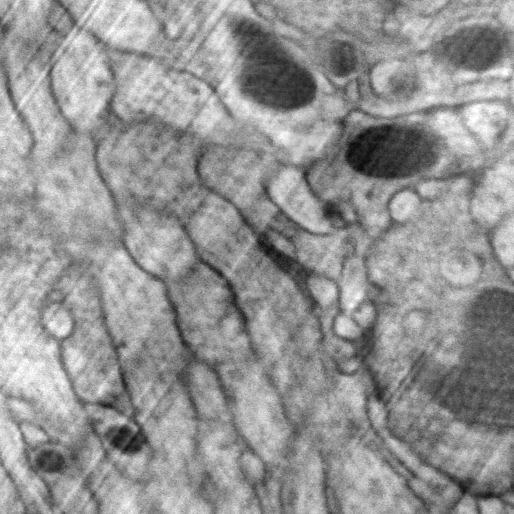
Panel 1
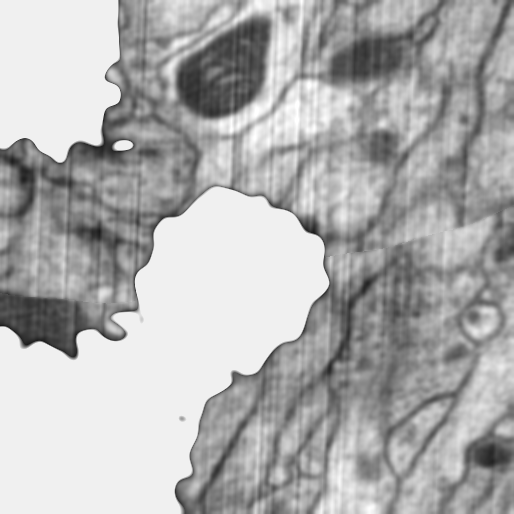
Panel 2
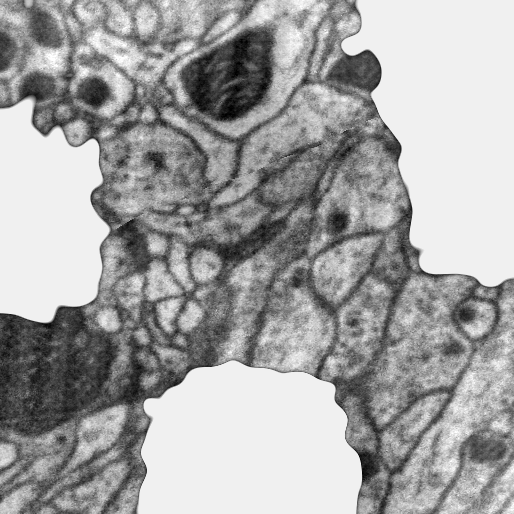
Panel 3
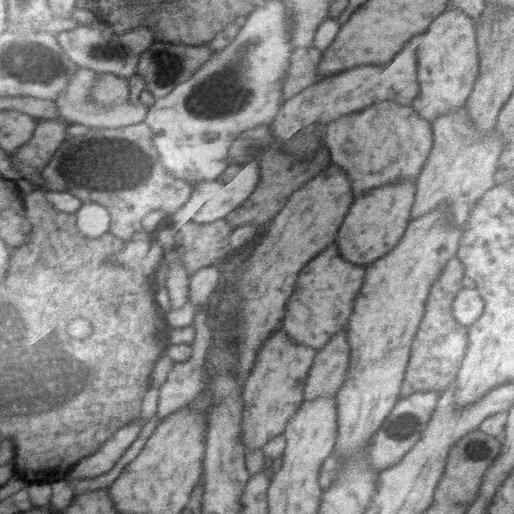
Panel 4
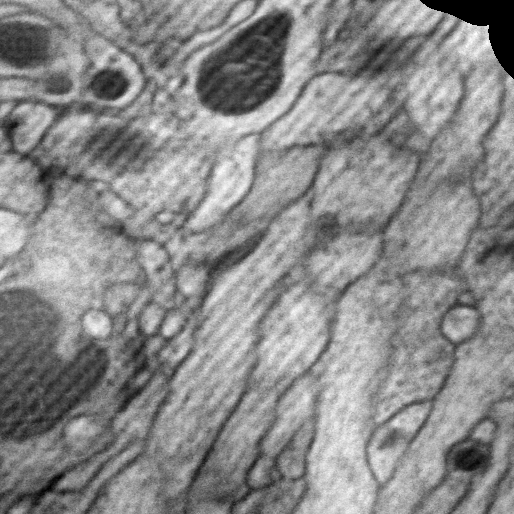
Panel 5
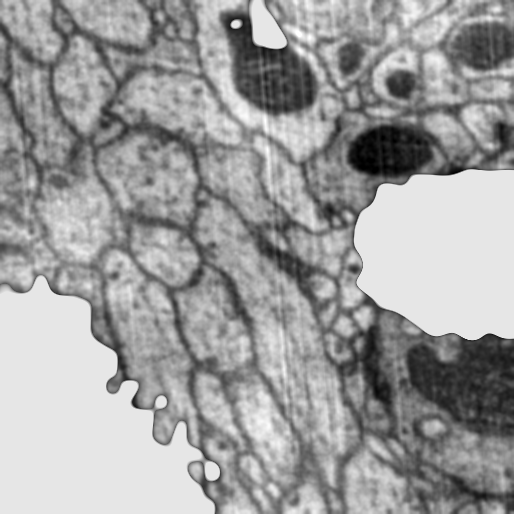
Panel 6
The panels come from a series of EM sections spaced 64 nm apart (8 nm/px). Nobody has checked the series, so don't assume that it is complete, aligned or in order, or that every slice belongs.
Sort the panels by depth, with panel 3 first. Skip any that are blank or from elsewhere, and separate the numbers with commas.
3, 2, 5, 6, 1, 4

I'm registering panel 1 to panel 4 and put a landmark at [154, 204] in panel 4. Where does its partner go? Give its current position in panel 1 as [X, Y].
[345, 192]

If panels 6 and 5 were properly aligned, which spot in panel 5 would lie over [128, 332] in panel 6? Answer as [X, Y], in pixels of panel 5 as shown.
[385, 332]

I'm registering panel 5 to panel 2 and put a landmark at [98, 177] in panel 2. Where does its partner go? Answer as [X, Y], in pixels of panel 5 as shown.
[117, 174]

